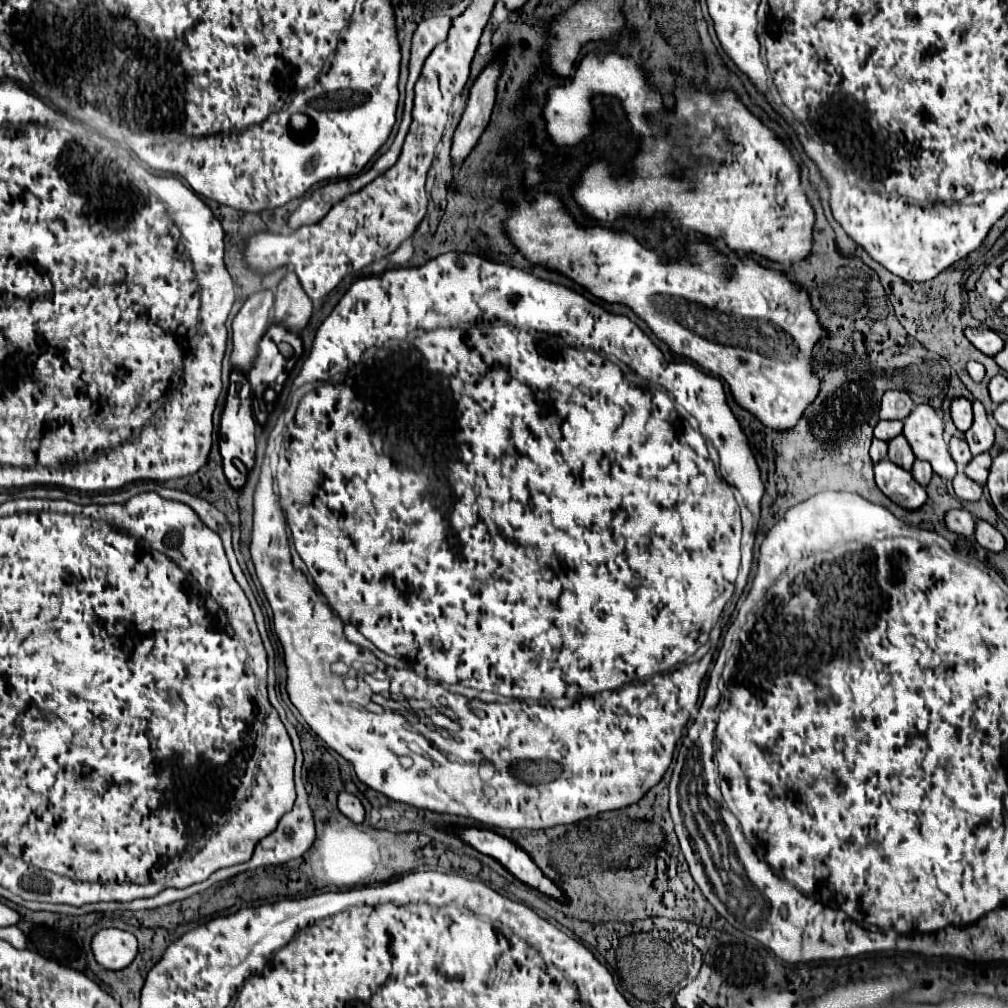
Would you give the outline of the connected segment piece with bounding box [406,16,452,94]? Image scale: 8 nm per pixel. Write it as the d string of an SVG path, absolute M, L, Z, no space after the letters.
M434 16L428 20L422 20L412 36L412 56L410 56L410 76L408 76L408 94L412 86L416 84L420 70L424 66L424 60L430 56L430 52L436 48L436 44L442 44L450 32L452 20L448 16Z

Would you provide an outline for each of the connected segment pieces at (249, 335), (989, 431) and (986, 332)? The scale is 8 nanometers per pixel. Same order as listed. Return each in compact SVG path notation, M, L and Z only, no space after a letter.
M260 290L248 296L240 312L232 322L234 350L232 366L238 370L248 370L256 358L258 342L270 324L270 308L274 306L274 292Z
M974 400L974 424L966 432L966 442L970 444L970 450L974 456L988 452L990 446L994 444L994 428L988 422L986 410L978 400Z
M966 328L964 334L986 356L994 356L1004 346L1004 340L996 332L992 332L990 328Z

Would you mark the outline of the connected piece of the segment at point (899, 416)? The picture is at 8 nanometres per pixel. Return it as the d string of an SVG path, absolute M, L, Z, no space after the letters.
M886 390L880 404L880 420L904 420L910 414L912 400L906 392Z

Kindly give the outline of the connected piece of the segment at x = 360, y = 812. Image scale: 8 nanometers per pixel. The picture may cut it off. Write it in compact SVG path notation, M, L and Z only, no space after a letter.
M340 792L338 794L338 810L350 818L352 822L360 824L364 820L364 806L360 804L360 800L348 792Z

